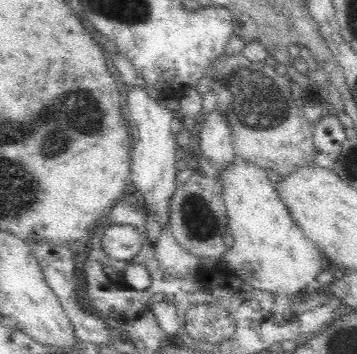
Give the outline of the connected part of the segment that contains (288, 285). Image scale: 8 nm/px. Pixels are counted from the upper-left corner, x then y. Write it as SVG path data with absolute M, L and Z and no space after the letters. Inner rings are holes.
M239 158L230 167L223 169L219 176L219 197L227 209L228 229L234 239L224 256L228 268L238 275L245 285L277 296L293 296L306 287L315 285L316 276L322 272L323 255L315 243L303 234L290 210L281 201L274 176L254 163Z

